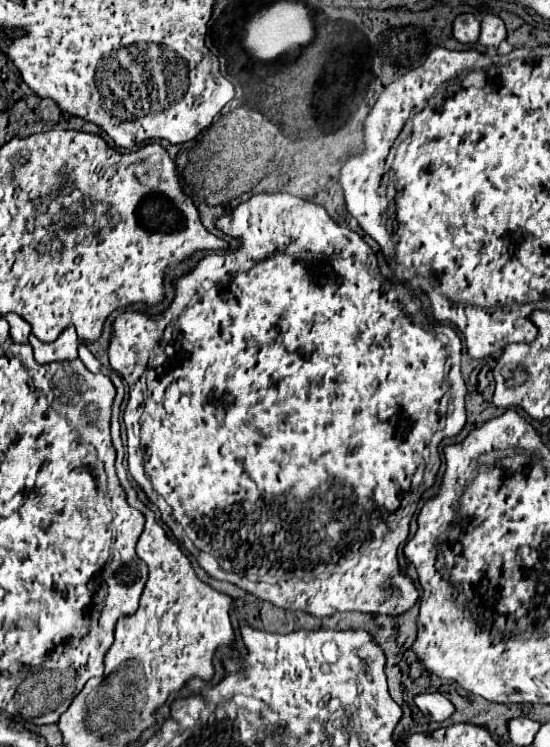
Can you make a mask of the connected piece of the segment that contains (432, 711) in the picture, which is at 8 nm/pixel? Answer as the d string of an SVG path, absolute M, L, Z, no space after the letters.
M423 693L415 697L415 705L433 721L445 721L453 715L453 703L441 693Z

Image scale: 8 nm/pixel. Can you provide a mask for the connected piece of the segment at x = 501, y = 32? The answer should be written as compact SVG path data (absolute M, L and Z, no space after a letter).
M485 15L481 19L481 37L479 43L483 47L499 47L501 41L505 41L507 29L505 23L497 15Z

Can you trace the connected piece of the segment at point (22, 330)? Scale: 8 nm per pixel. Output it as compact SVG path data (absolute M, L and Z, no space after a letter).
M15 313L5 315L5 319L7 319L9 325L11 325L11 339L13 339L15 343L27 343L27 337L31 335L31 325L29 325L23 317L19 317L19 315L15 315Z

